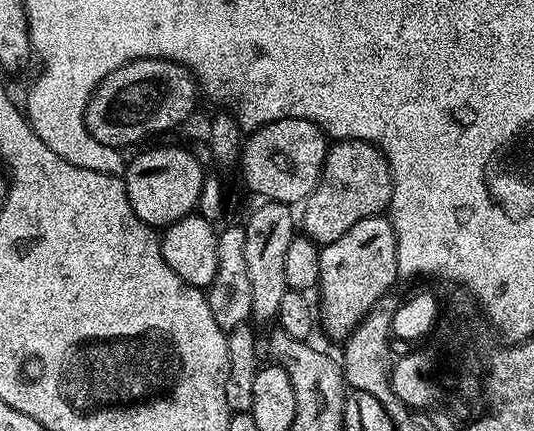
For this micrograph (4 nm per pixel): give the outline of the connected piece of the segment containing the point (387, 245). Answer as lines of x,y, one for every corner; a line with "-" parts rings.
374,214
371,218
357,220
357,224
353,224
345,236
333,240
319,251
317,318
321,330
333,341
342,343
353,333
378,298
394,287
391,285
399,277
395,226
390,217

